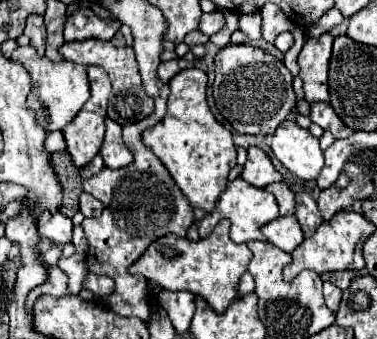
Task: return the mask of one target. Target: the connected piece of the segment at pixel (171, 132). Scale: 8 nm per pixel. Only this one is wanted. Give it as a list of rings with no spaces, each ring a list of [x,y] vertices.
[[[188,68],[174,76],[168,84],[168,112],[156,126],[142,132],[142,142],[164,162],[192,208],[212,212],[220,194],[226,190],[228,172],[236,164],[236,146],[232,134],[212,116],[208,108],[206,82],[206,72],[198,68]]]

